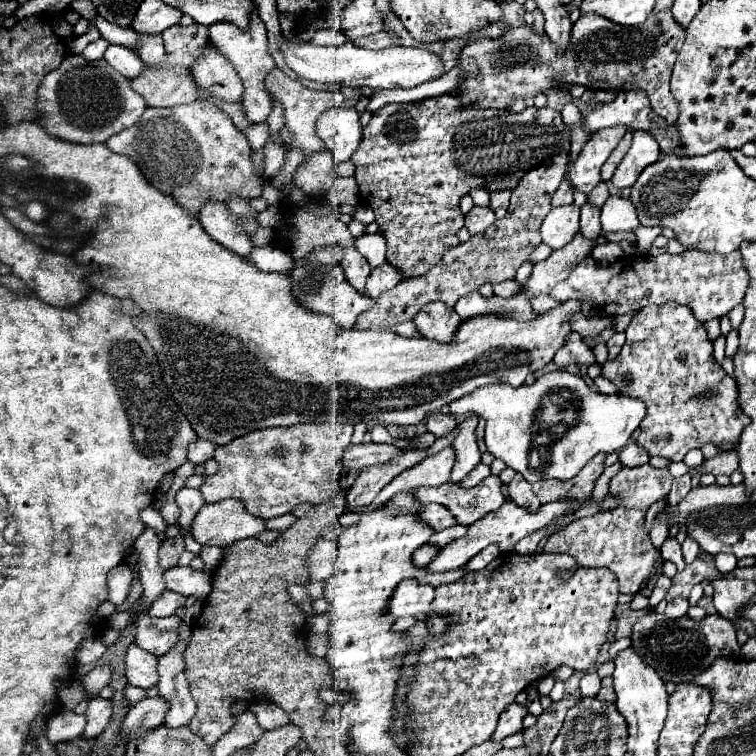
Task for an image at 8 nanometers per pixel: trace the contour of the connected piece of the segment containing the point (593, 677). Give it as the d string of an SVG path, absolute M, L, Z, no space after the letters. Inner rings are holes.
M596 671L586 673L580 681L580 695L582 697L596 697L598 691L600 691L600 677L596 675Z

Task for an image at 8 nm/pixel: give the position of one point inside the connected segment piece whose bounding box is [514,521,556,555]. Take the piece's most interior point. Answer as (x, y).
(529, 545)

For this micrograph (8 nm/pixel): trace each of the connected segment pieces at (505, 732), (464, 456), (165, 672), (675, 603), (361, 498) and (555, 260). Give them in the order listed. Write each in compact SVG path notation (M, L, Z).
M512 703L510 707L506 707L500 713L500 721L498 721L498 729L494 731L492 739L506 739L508 735L514 735L522 729L522 719L528 713L528 709L524 705Z
M476 415L464 419L458 425L458 435L452 443L452 449L456 453L456 463L454 463L454 469L450 473L450 481L454 481L454 483L460 483L462 477L466 473L470 473L480 463L480 451L478 451L476 435L474 435L476 425L478 425Z
M182 623L180 635L182 635L182 639L180 639L178 647L160 657L158 663L158 691L160 691L160 697L164 697L170 703L170 709L162 723L166 727L184 727L190 723L190 719L196 713L196 703L190 695L190 687L188 687L186 675L184 675L183 654L188 645L188 639L192 635L192 629L188 623Z
M676 597L676 599L670 599L668 601L668 607L666 607L666 615L670 617L670 619L678 619L678 617L682 617L682 615L686 615L686 611L688 611L688 599L682 599L682 597Z
M404 449L398 457L394 457L386 465L374 465L368 467L352 485L352 489L346 495L346 507L348 511L364 511L362 507L368 507L378 491L388 485L394 477L398 477L404 469L414 467L426 457L426 449Z
M580 233L564 247L556 249L546 261L540 261L532 267L532 275L526 283L520 283L520 291L528 297L548 295L556 283L566 279L574 265L578 265L584 257L590 255L594 241L584 239Z

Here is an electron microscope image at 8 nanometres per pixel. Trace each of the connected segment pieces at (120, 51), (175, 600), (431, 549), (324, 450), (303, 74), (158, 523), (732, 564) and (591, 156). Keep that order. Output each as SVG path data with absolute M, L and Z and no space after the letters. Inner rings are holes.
M110 45L104 53L104 61L128 79L134 79L136 75L140 75L140 71L144 67L142 61L138 59L138 55L124 45Z
M164 591L160 595L160 599L156 599L152 603L152 607L148 609L148 613L152 617L170 617L170 615L174 615L174 611L178 607L184 607L184 603L186 603L186 597L184 595L174 593L174 591Z
M424 545L424 547L420 547L420 549L416 551L416 555L414 555L416 565L426 565L426 563L430 563L430 559L434 559L434 555L438 555L438 551L440 551L440 547L436 547L436 545ZM420 561L424 561L424 563L420 563Z
M296 423L290 427L258 429L244 437L216 447L214 459L220 463L216 475L206 477L200 493L206 503L218 503L236 497L246 503L248 511L260 519L272 519L300 503L312 503L310 493L318 493L324 481L336 481L342 471L342 451L350 445L350 423Z
M284 41L282 43L284 61L292 71L298 73L300 79L312 79L328 85L344 85L344 87L372 87L372 89L396 89L396 87L414 87L426 83L430 79L440 77L442 61L438 55L426 49L414 47L386 47L382 51L370 51L356 47L346 41L334 47L320 47L310 41Z
M154 507L144 509L144 511L140 513L140 519L144 521L144 525L146 525L146 527L150 527L150 529L158 535L158 539L160 539L160 541L164 541L164 539L166 539L166 527L168 527L168 523L162 519L162 515L160 515Z
M721 553L716 557L716 569L718 569L722 575L726 575L726 573L730 573L730 571L736 569L737 562L738 559L734 557L734 555Z
M626 127L602 129L584 145L576 163L570 167L570 183L574 189L590 193L600 183L600 167L620 143L626 131Z

